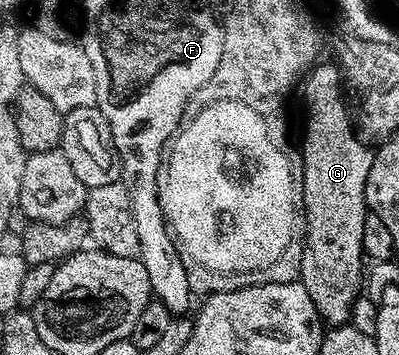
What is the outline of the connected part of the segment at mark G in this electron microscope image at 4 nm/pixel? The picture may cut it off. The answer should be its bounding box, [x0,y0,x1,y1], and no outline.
[298,64,372,327]

